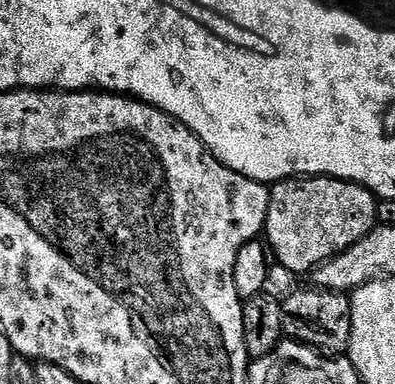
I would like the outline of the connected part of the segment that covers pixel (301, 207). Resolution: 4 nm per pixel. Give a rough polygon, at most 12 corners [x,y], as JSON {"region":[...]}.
{"region":[[301,176],[271,187],[263,233],[307,275],[377,222],[371,190]]}

